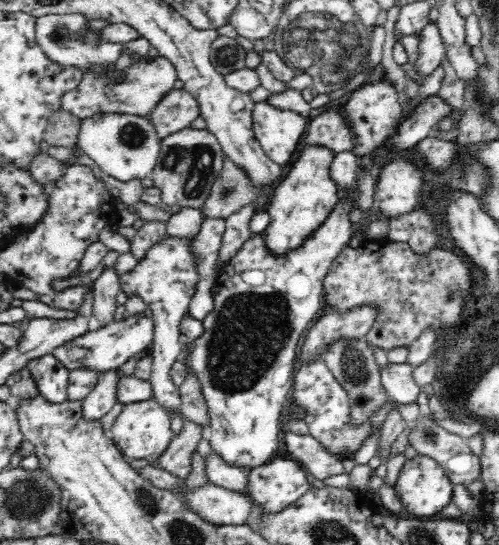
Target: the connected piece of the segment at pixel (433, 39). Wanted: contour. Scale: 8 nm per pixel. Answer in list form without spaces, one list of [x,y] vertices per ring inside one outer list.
[[[430,21],[423,29],[426,32],[426,39],[420,42],[418,59],[411,67],[421,84],[441,66],[442,59],[445,58],[444,45],[436,23]]]

